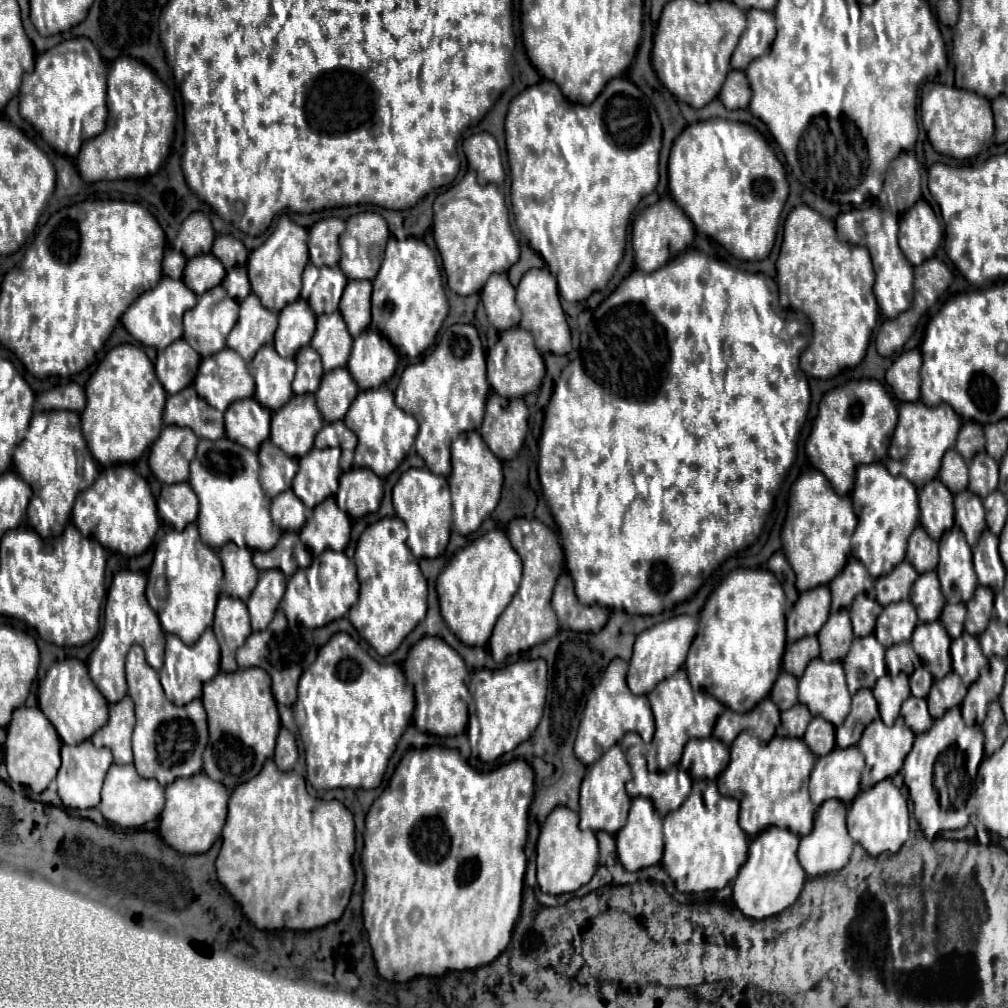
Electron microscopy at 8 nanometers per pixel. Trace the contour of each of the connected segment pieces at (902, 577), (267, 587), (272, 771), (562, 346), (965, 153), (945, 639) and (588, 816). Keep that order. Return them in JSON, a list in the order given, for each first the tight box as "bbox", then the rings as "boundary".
[{"bbox":[876,561,916,607],"boundary":[[[902,561],[900,565],[896,565],[896,569],[892,569],[892,573],[876,579],[876,601],[880,601],[880,605],[884,607],[894,601],[910,599],[916,577],[916,569],[912,569],[908,561]]]},{"bbox":[246,569,286,631],"boundary":[[[268,569],[260,573],[260,581],[252,591],[252,597],[246,601],[254,631],[264,631],[268,627],[280,605],[284,591],[286,591],[286,577],[280,569]]]},{"bbox":[216,759,354,931],"boundary":[[[272,759],[264,769],[230,795],[228,819],[222,831],[222,849],[216,859],[218,881],[242,905],[244,915],[258,929],[296,929],[310,931],[338,921],[348,905],[350,887],[354,885],[354,819],[340,801],[312,799],[305,780],[294,771],[280,771]]]},{"bbox":[516,267,572,355],"boundary":[[[542,267],[542,269],[530,269],[524,273],[524,277],[520,279],[520,285],[516,289],[516,303],[520,305],[522,311],[522,321],[520,327],[530,331],[534,341],[536,341],[536,349],[538,351],[550,351],[554,355],[566,355],[572,351],[572,343],[570,343],[570,327],[566,323],[566,315],[562,311],[560,305],[560,295],[558,295],[558,285],[554,275]]]},{"bbox":[920,83,994,159],"boundary":[[[924,83],[921,88],[920,115],[924,130],[928,133],[928,141],[934,151],[942,155],[950,155],[956,159],[976,157],[994,133],[994,117],[990,109],[990,101],[972,91],[946,87],[940,83]]]},{"bbox":[910,621,952,679],"boundary":[[[940,621],[918,623],[910,643],[912,643],[916,655],[926,661],[934,679],[940,679],[952,671],[950,637],[948,637],[944,625],[940,625]]]},{"bbox":[579,745,630,833],"boundary":[[[618,745],[608,749],[608,753],[600,757],[600,761],[588,767],[579,793],[580,829],[616,833],[624,825],[628,817],[628,809],[630,809],[630,797],[626,793],[628,779],[630,779],[630,767]]]}]

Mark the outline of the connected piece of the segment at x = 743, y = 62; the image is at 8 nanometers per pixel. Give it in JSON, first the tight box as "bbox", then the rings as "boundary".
{"bbox":[730,9,776,71],"boundary":[[[750,9],[744,13],[746,13],[746,31],[730,55],[730,70],[744,71],[752,59],[768,53],[776,37],[774,13],[760,9]]]}

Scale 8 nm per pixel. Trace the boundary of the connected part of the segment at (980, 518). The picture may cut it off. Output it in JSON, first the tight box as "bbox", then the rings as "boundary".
{"bbox":[954,489,986,547],"boundary":[[[966,489],[966,491],[960,491],[954,495],[954,507],[956,507],[956,517],[954,517],[956,525],[966,535],[968,545],[974,547],[976,541],[980,539],[982,531],[986,529],[982,499],[976,497],[976,493]]]}

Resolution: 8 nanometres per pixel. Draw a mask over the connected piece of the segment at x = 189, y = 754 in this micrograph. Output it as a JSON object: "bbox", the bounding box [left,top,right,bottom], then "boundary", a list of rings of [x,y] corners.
{"bbox":[126,645,208,785],"boundary":[[[132,645],[126,657],[126,681],[128,695],[136,705],[136,727],[132,735],[134,765],[140,777],[152,777],[160,785],[170,785],[180,777],[190,777],[202,771],[202,753],[208,743],[208,725],[202,701],[190,701],[186,707],[172,705],[154,671],[146,659],[140,645]]]}

